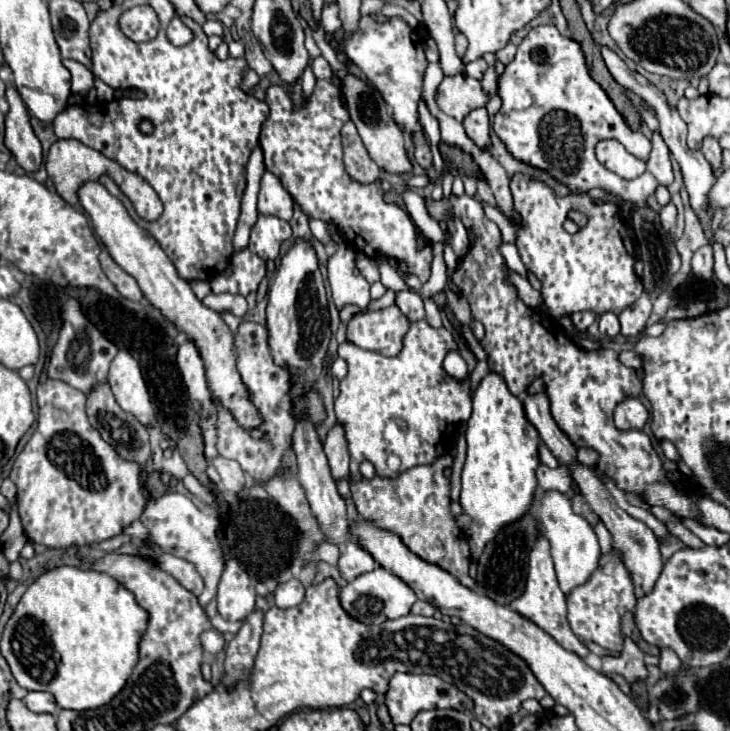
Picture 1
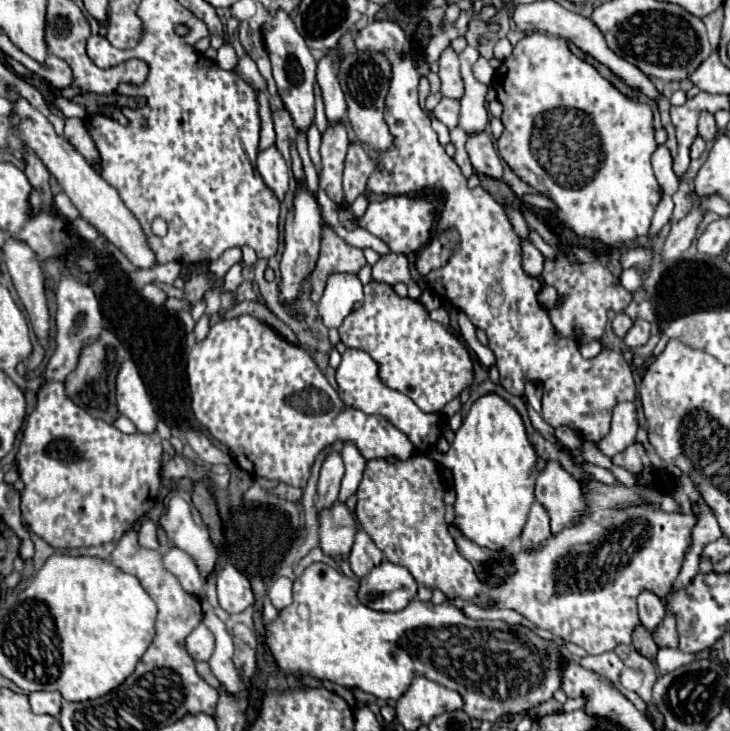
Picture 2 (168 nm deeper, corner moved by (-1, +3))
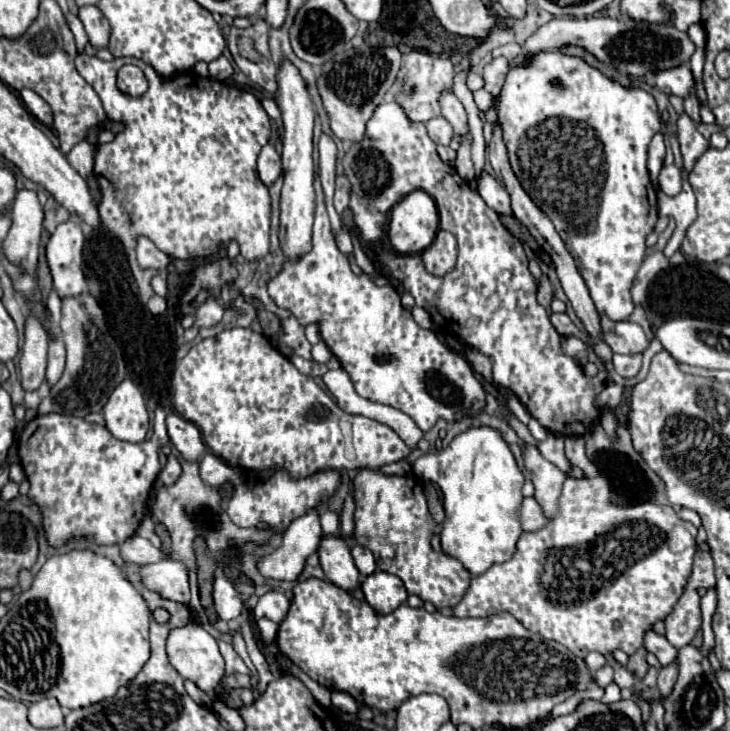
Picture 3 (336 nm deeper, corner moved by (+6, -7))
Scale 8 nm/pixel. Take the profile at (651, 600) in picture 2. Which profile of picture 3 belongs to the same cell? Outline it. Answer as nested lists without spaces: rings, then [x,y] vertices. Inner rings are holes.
[[[655,629],[645,631],[643,647],[645,647],[649,653],[653,653],[653,655],[661,661],[661,665],[669,665],[669,663],[677,657],[677,649],[671,647],[671,643],[669,643],[663,635],[659,635]]]

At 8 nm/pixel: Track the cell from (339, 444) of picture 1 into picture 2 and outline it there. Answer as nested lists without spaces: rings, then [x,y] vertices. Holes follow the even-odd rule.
[[[330,453],[322,465],[320,471],[320,481],[318,481],[318,501],[316,501],[316,511],[328,509],[340,491],[340,481],[344,477],[344,463],[338,453]]]

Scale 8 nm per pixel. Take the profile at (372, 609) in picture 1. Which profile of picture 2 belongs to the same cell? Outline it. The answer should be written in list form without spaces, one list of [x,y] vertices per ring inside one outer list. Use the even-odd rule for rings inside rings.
[[[382,561],[360,581],[358,597],[376,611],[400,611],[416,597],[416,581],[402,565]]]

